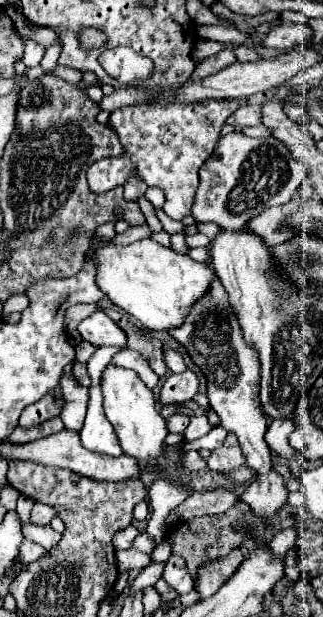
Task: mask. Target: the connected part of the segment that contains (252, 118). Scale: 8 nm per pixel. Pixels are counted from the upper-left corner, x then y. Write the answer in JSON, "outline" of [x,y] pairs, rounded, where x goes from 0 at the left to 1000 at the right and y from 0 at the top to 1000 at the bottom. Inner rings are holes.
{"outline":[[[752,170],[734,177],[734,183],[721,183],[721,190],[709,193],[709,199],[734,209],[765,206],[765,203],[808,203],[808,173],[814,170]]]}

